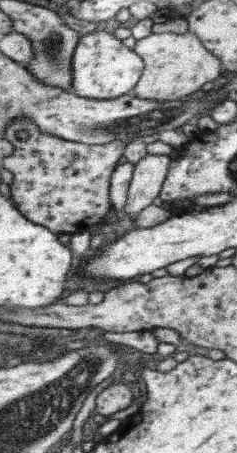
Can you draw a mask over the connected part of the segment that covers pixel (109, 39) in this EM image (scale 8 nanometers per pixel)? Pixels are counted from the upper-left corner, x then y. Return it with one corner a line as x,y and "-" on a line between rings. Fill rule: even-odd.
93,31
84,34
73,59
73,92
86,99
116,99
132,93
145,71
145,61
122,44
113,33

